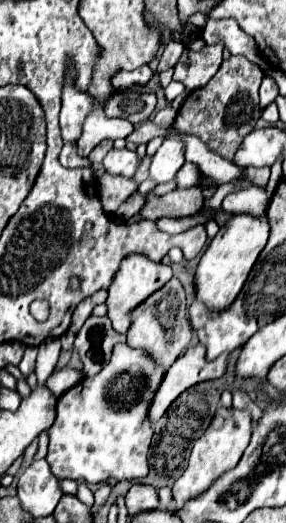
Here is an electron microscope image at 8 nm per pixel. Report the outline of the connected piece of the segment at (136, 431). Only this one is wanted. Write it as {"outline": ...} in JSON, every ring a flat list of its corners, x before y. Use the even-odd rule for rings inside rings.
{"outline":[[116,344,110,362,96,376,82,378,58,400,58,416,52,428,48,430,50,444,46,454,46,462,50,464,54,476,70,478,76,482,80,480,88,484,102,484,114,478,116,482,144,478,148,474,148,448,154,434,154,426,148,420,148,408,164,374,166,368,158,366,150,358,150,354,146,354,146,350,134,350,128,344],[102,396,108,398,110,406,102,406]]}

